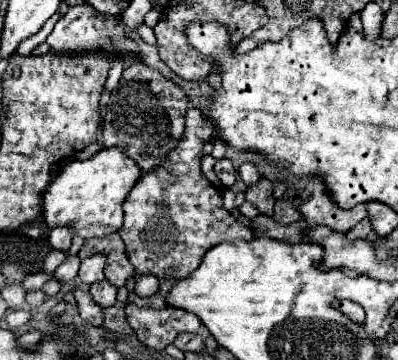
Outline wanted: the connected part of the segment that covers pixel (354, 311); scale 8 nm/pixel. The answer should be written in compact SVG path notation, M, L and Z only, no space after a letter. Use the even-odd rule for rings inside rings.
M342 300L342 302L338 302L336 304L336 308L340 308L346 316L350 316L354 322L364 322L364 310L358 306L358 304L354 304L354 302L350 302L350 300Z

